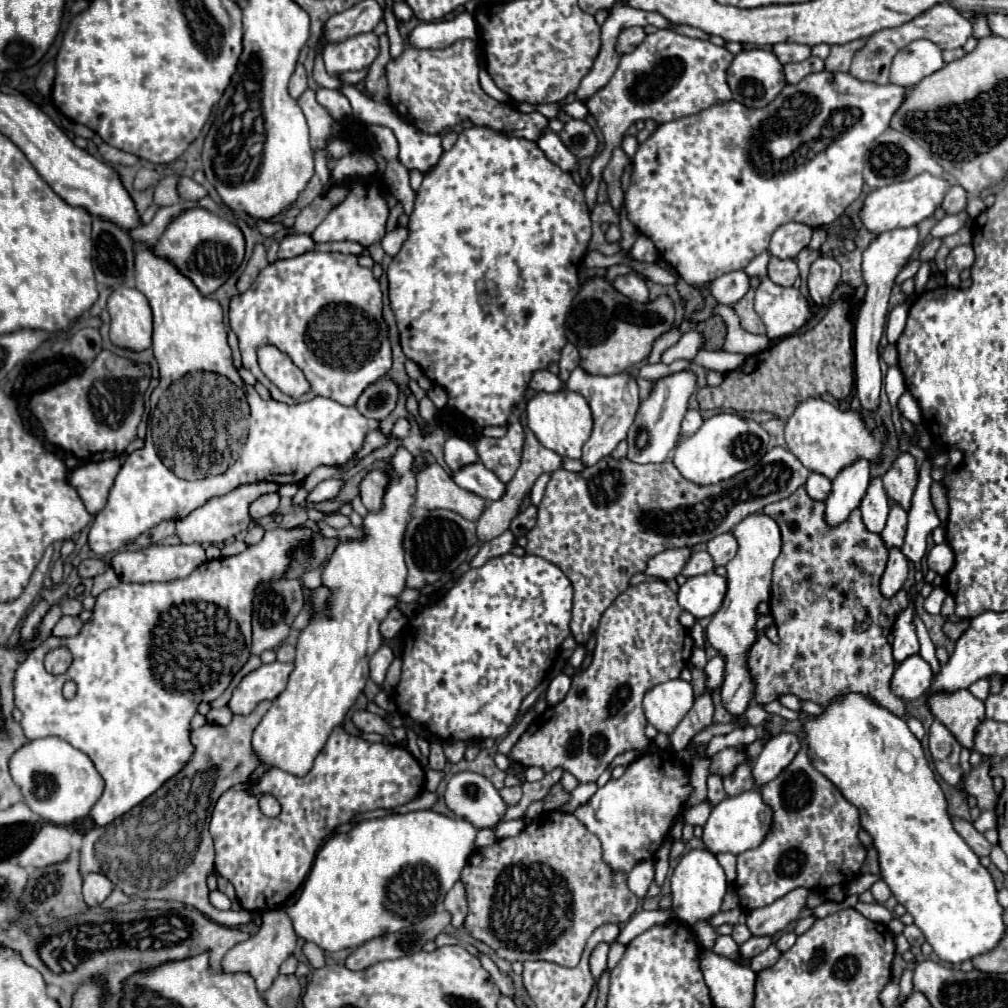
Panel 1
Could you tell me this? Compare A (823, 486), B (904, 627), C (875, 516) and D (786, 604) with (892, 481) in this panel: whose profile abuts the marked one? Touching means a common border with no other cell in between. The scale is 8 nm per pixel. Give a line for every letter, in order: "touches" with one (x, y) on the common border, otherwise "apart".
A: apart
B: apart
C: touches (885, 490)
D: apart

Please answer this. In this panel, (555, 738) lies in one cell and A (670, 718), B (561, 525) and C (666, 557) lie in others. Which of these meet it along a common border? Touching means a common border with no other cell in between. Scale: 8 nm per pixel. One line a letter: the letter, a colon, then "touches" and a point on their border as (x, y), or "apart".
A: touches (648, 690)
B: touches (609, 606)
C: touches (655, 579)

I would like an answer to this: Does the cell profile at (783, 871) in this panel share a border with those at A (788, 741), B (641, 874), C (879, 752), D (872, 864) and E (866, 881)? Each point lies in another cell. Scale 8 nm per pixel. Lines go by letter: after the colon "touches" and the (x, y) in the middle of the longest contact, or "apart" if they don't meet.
A: touches (783, 770)
B: apart
C: touches (833, 783)
D: touches (864, 860)
E: touches (853, 880)

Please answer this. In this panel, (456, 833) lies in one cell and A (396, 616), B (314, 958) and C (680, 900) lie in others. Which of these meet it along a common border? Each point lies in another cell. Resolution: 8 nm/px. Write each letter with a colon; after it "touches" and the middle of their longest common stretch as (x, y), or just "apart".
A: apart
B: touches (318, 946)
C: apart

